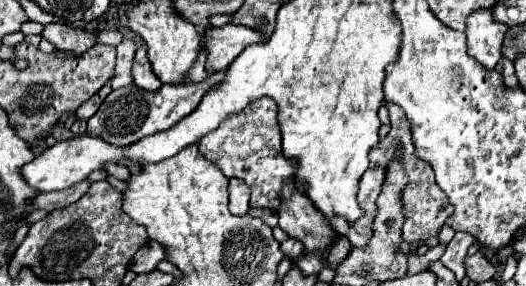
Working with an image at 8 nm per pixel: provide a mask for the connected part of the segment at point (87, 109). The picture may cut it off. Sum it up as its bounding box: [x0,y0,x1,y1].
[77,84,111,120]

